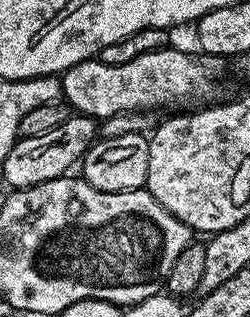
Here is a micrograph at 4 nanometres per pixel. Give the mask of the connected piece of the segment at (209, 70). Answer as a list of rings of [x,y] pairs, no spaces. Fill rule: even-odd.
[[[167,46],[140,54],[140,58],[132,58],[132,62],[120,66],[108,66],[97,58],[85,60],[61,73],[62,96],[71,109],[99,121],[121,112],[159,110],[174,103],[190,104],[216,91],[222,80],[223,57],[197,55]]]

